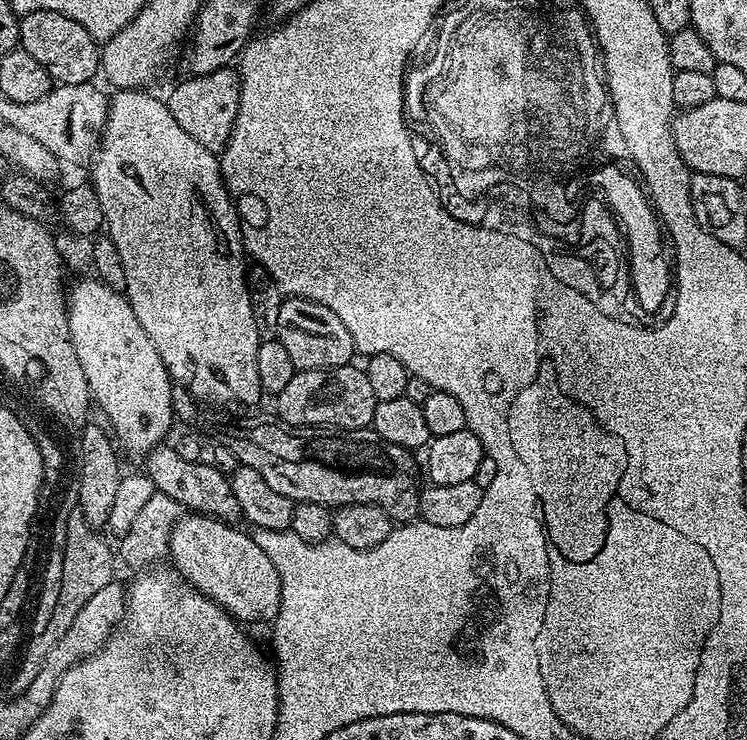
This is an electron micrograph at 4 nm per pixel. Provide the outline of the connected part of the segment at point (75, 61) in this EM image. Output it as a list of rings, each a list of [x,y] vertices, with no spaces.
[[[34,10],[19,17],[20,42],[30,58],[35,58],[51,74],[56,84],[87,84],[95,81],[102,68],[101,45],[89,34],[86,26],[78,26],[74,18],[54,10]]]

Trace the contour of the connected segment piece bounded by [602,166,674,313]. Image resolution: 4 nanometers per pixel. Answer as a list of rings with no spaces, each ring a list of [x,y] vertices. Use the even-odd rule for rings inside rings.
[[[609,166],[603,169],[602,179],[606,184],[607,193],[610,196],[610,200],[612,200],[612,204],[620,212],[620,219],[626,220],[628,242],[630,242],[628,244],[628,252],[634,248],[634,274],[636,274],[636,280],[638,280],[642,306],[646,308],[646,312],[663,313],[666,306],[671,305],[674,300],[674,272],[673,269],[664,265],[664,256],[660,256],[661,225],[652,222],[648,232],[640,232],[641,217],[637,213],[639,204],[644,204],[644,200],[640,200],[640,192],[636,192],[634,182],[630,182],[630,178],[624,172],[623,167]]]

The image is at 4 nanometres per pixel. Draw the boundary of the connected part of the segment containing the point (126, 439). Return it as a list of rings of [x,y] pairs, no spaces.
[[[89,278],[67,289],[66,303],[74,354],[78,354],[78,362],[82,362],[95,407],[100,407],[112,419],[111,431],[119,447],[123,451],[125,448],[128,452],[143,454],[161,447],[165,443],[164,435],[174,425],[174,381],[162,358],[158,358],[154,342],[150,342],[146,330],[142,330],[142,322],[134,318],[127,295],[116,292],[101,280]]]

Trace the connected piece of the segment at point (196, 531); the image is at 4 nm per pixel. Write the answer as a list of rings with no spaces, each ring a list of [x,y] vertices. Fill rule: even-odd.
[[[188,514],[182,516],[173,524],[168,556],[171,565],[177,572],[179,572],[184,580],[187,580],[189,584],[194,585],[204,596],[210,597],[210,599],[218,606],[225,608],[235,620],[239,620],[245,625],[264,623],[264,625],[267,625],[269,622],[276,619],[276,615],[280,609],[280,603],[282,602],[282,582],[278,578],[278,570],[274,570],[274,562],[270,562],[270,558],[266,558],[266,553],[263,552],[262,546],[258,546],[258,542],[254,542],[254,538],[247,531],[244,533],[242,529],[236,527],[240,526],[233,526],[231,523],[222,520],[215,520],[212,516],[201,516],[199,514]]]

